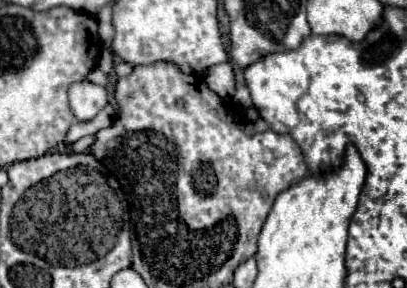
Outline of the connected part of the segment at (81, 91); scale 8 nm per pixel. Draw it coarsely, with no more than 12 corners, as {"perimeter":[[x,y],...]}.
{"perimeter":[[91,81],[69,85],[77,121],[91,121],[109,91]]}

